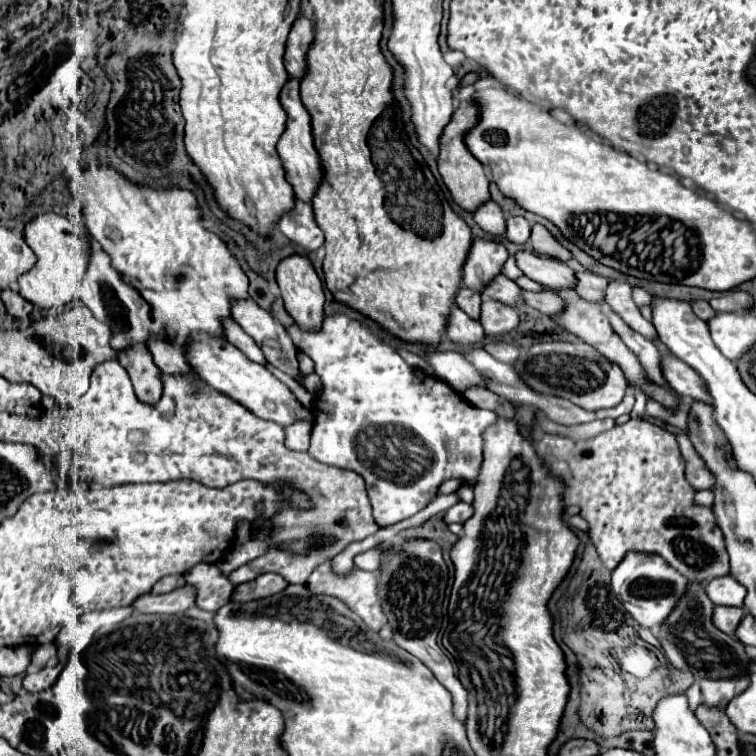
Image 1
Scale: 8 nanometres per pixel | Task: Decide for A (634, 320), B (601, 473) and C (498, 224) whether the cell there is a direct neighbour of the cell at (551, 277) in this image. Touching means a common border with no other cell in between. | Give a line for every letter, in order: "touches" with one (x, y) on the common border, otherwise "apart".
A: apart
B: apart
C: apart

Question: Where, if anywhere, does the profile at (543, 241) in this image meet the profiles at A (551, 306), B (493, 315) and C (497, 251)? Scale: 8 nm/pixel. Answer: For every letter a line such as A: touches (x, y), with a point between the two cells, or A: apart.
A: apart
B: apart
C: apart

